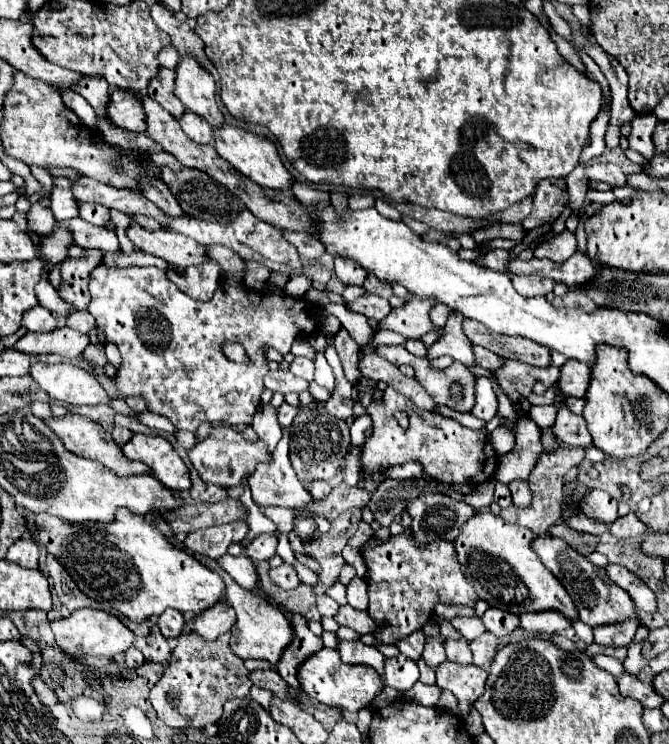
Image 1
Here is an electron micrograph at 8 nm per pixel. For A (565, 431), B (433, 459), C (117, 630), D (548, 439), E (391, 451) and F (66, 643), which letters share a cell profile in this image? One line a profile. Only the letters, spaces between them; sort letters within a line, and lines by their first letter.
A
B E
C F
D

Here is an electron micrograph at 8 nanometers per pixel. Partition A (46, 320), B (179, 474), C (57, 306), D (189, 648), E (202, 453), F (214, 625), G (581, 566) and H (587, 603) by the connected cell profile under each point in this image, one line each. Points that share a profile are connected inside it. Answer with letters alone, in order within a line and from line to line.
A
B
C
D
E
F
G H

